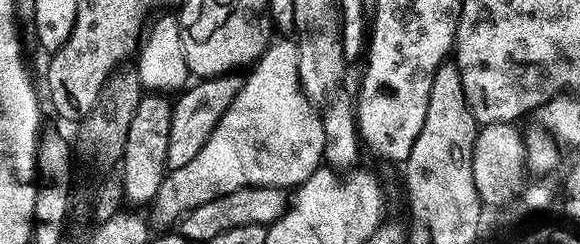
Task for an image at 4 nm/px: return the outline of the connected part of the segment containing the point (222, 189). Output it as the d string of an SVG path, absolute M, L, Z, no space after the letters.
M280 36L277 42L275 39L256 59L250 70L252 75L244 78L243 88L238 92L238 96L234 96L234 100L218 120L214 132L210 132L210 140L202 144L202 152L198 152L198 156L194 156L190 164L182 164L182 168L169 169L165 173L155 201L150 206L150 218L155 225L157 222L158 225L164 226L160 228L171 227L168 225L172 221L173 225L194 208L247 186L298 187L315 170L321 169L322 159L325 157L323 124L312 99L307 98L300 88L299 55L299 45L293 39L291 42L288 36Z

